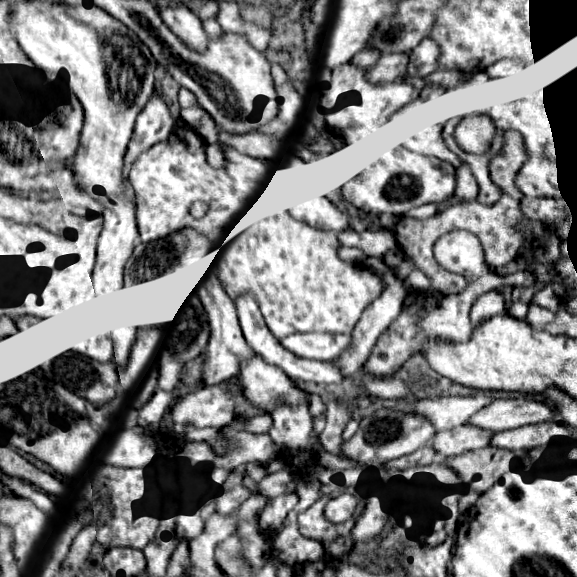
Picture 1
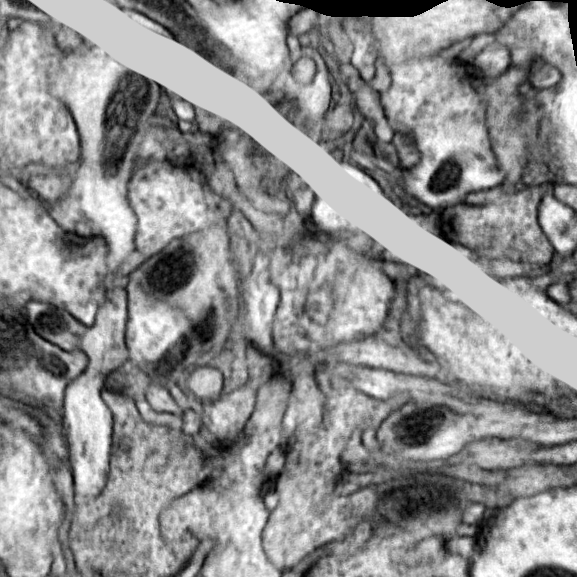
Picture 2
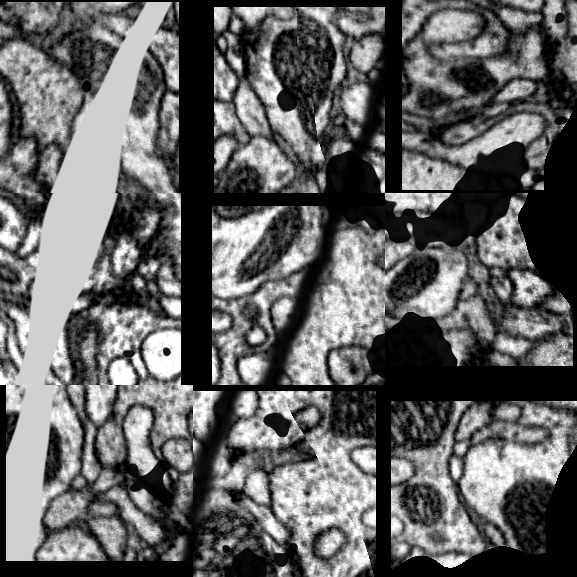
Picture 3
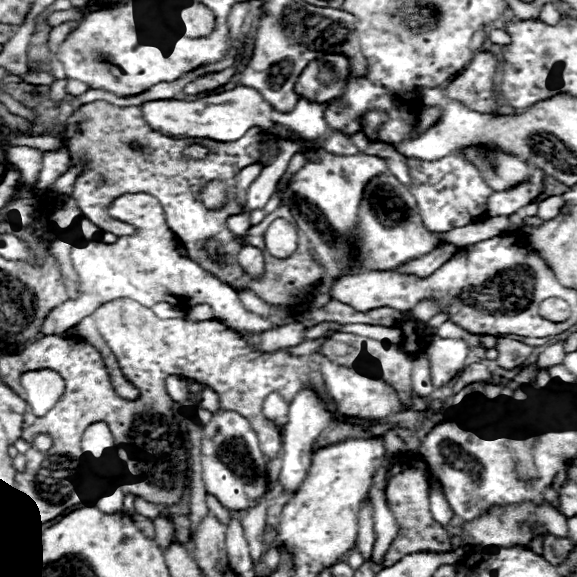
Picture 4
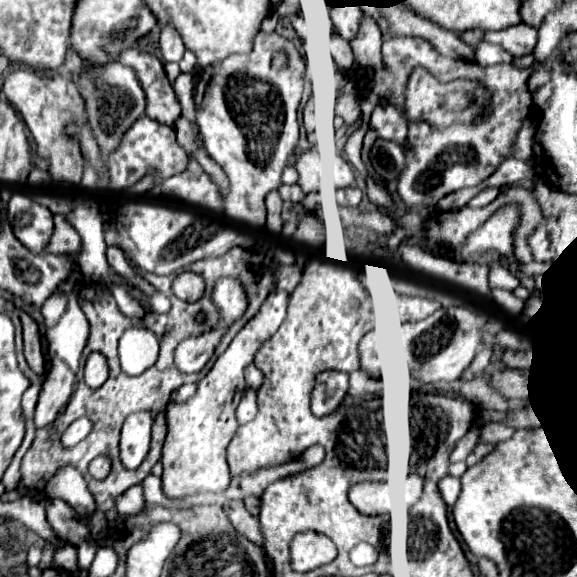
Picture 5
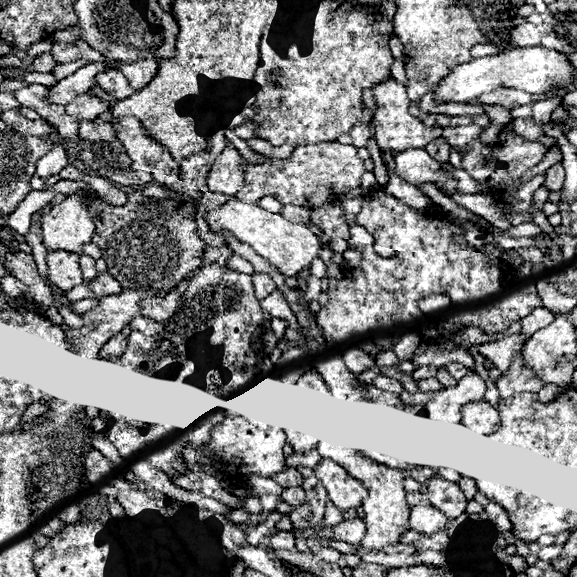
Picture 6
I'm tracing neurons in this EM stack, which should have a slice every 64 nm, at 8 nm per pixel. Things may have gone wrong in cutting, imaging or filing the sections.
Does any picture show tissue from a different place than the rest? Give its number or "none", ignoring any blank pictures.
6

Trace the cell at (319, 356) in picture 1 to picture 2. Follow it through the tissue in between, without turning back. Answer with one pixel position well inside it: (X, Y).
(385, 349)

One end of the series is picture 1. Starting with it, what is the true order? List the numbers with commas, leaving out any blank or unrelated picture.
1, 2, 4, 5, 3

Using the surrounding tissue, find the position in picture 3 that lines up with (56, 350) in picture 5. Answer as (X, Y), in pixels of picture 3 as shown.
(80, 357)

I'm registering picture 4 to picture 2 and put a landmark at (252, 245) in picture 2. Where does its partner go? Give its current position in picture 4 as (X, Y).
(408, 278)

